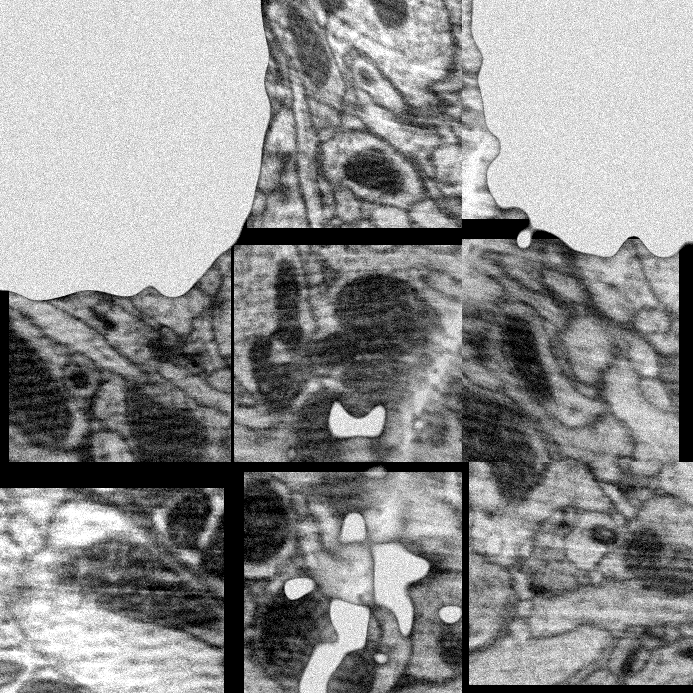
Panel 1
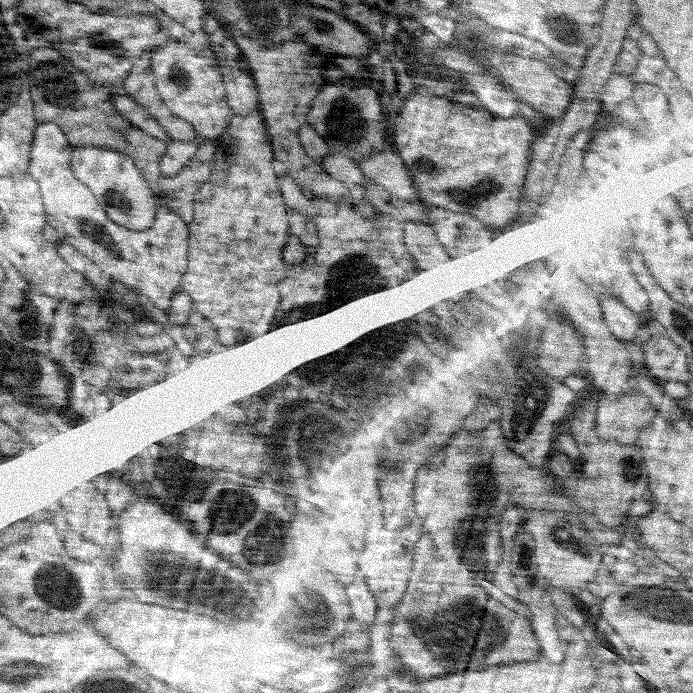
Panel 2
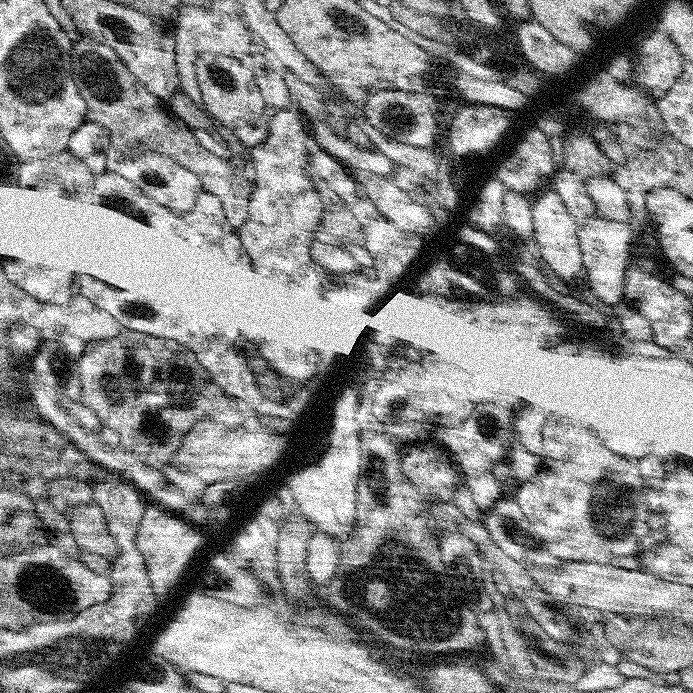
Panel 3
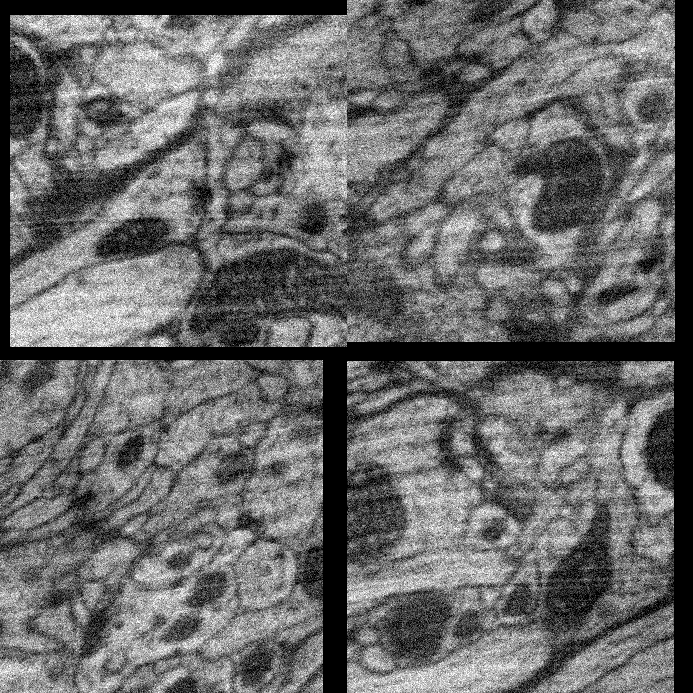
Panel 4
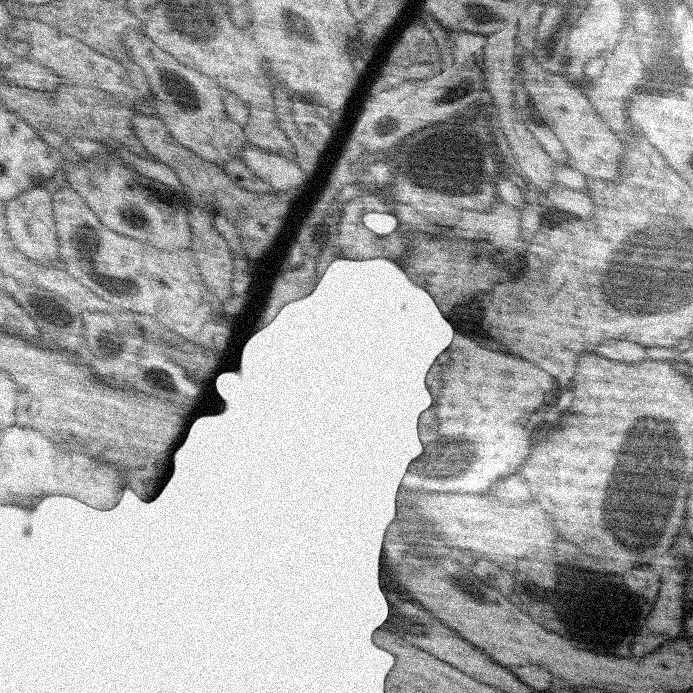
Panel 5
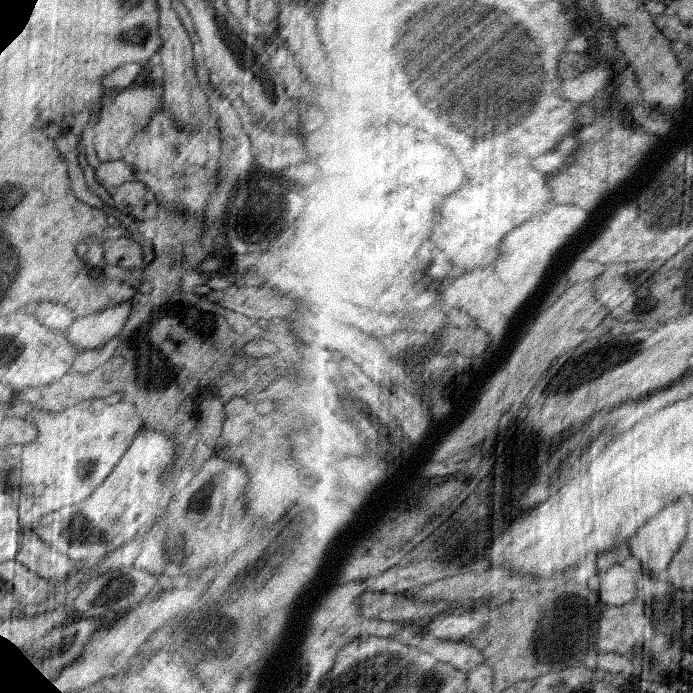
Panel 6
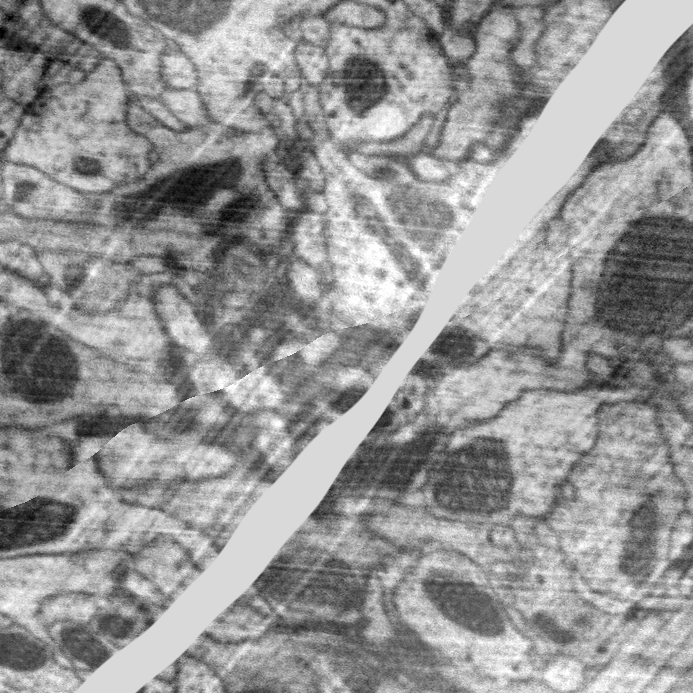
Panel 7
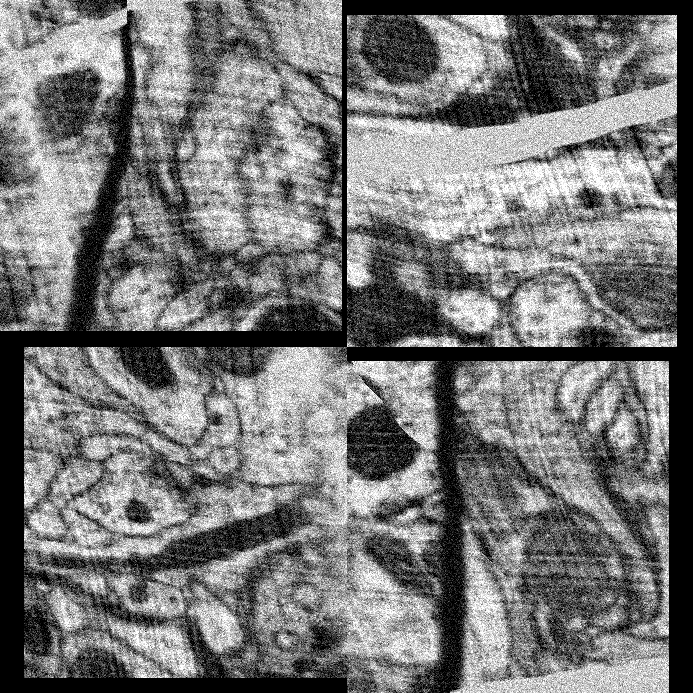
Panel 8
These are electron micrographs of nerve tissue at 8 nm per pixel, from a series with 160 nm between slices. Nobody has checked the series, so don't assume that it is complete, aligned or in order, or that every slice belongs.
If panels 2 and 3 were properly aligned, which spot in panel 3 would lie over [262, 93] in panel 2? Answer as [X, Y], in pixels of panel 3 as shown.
[311, 103]

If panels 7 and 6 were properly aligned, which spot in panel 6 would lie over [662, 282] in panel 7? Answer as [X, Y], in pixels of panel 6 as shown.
[475, 62]

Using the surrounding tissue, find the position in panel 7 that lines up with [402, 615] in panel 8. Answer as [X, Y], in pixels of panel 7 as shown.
[353, 262]

